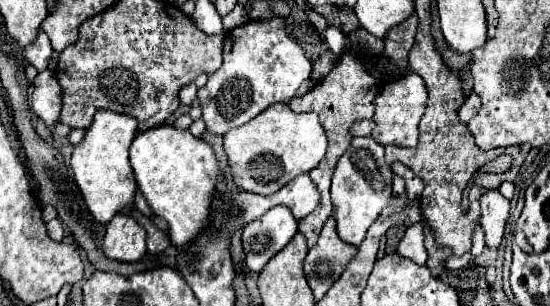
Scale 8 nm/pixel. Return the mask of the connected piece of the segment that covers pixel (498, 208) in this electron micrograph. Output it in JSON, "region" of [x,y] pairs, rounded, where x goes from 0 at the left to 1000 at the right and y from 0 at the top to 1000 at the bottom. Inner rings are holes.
{"region":[[[891,621],[887,634],[876,641],[873,686],[876,686],[873,725],[884,758],[884,804],[905,810],[913,791],[913,771],[916,771],[916,739],[924,719],[927,660],[905,621]]]}

